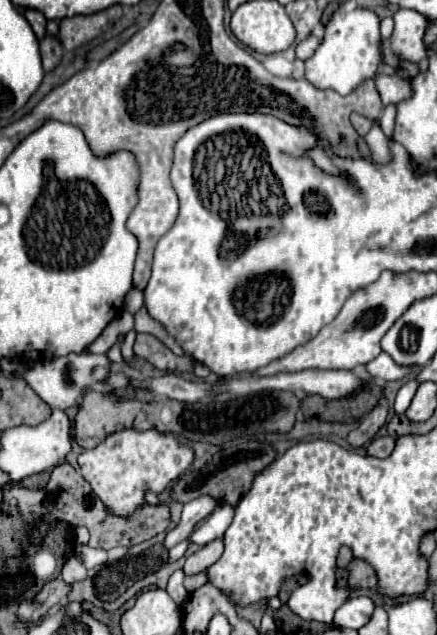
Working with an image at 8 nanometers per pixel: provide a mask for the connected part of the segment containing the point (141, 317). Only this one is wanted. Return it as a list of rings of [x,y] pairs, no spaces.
[[[145,306],[143,308],[139,308],[137,312],[135,312],[135,330],[137,332],[149,332],[149,334],[155,334],[159,340],[163,340],[175,354],[183,354],[183,350],[181,350],[181,346],[165,332],[165,328],[159,324],[159,322],[155,322],[149,314],[147,314],[147,310],[145,310]]]

